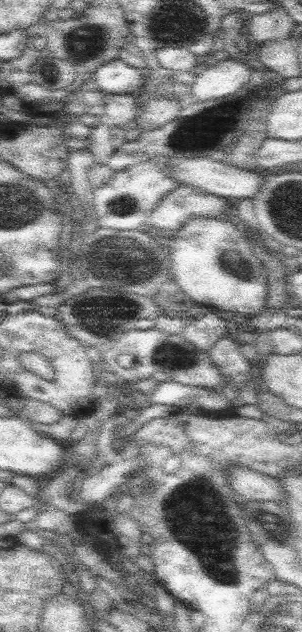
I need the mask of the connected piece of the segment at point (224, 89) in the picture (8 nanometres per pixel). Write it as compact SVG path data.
M228 56L224 61L198 70L193 85L195 102L219 99L237 93L241 86L251 78L253 69L248 60L237 61Z

